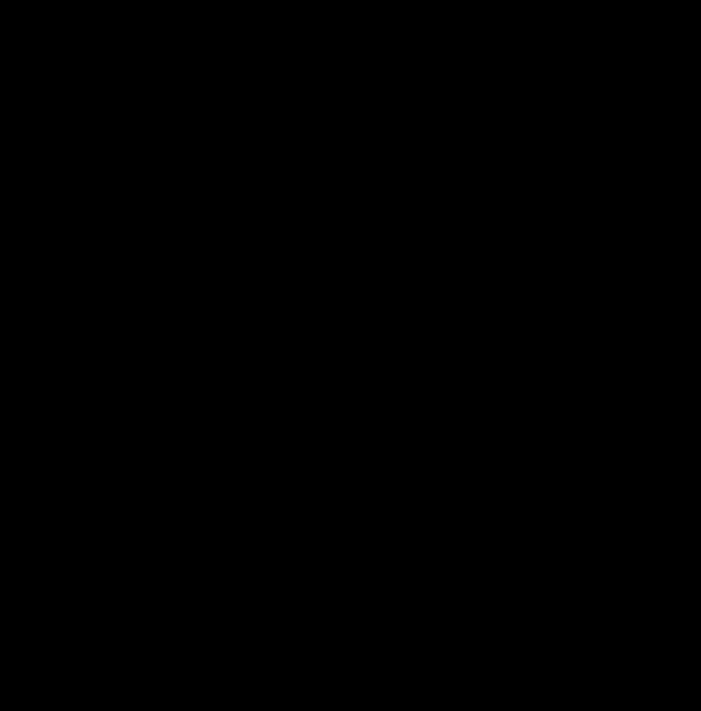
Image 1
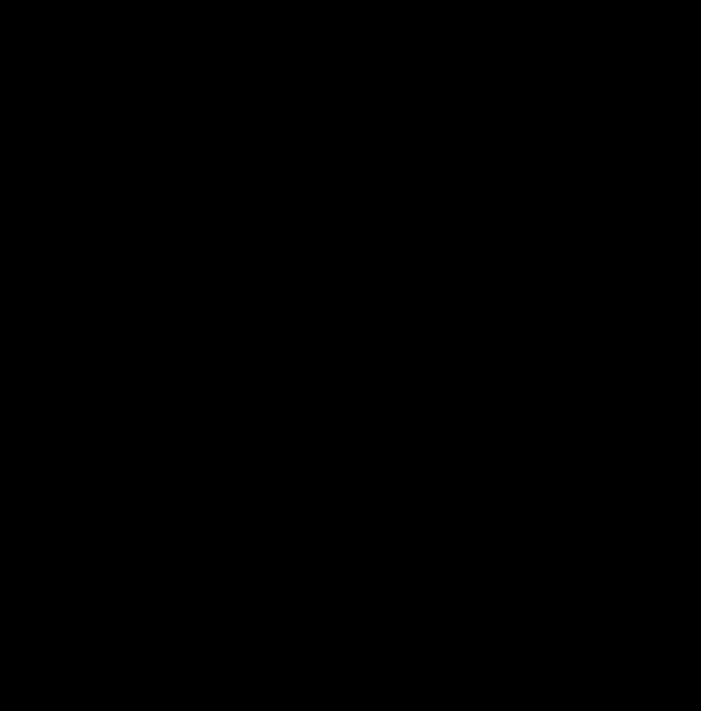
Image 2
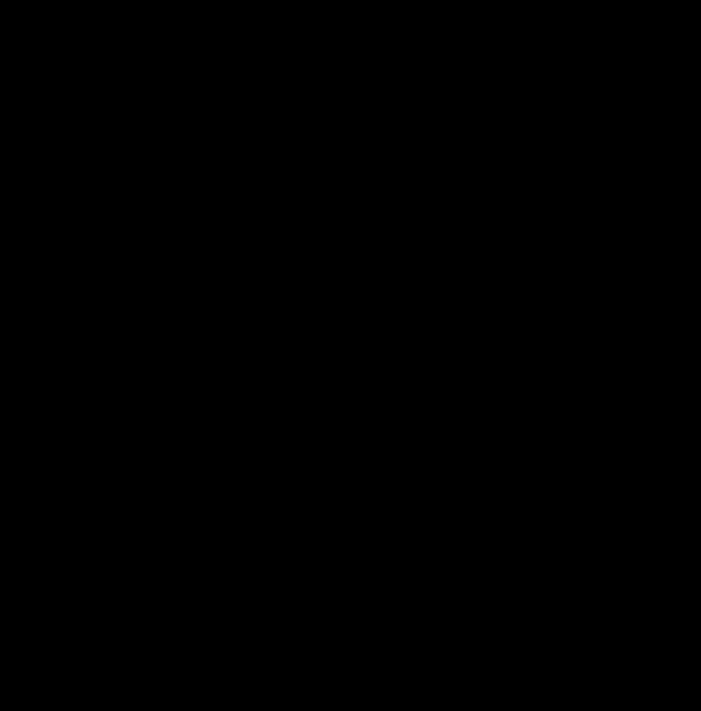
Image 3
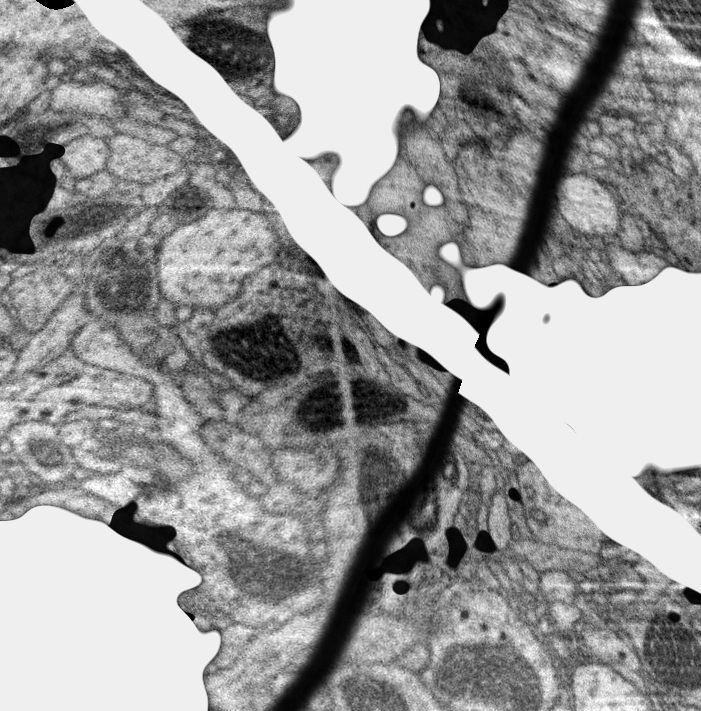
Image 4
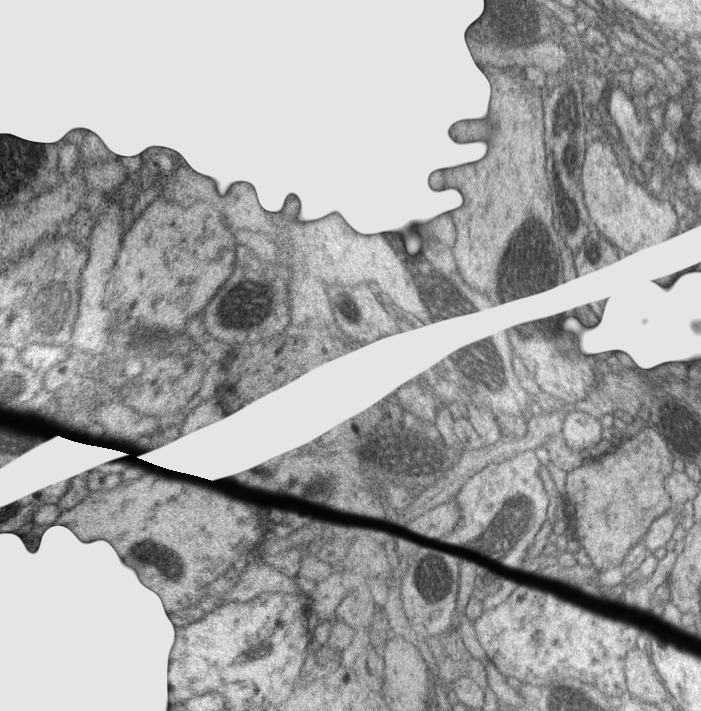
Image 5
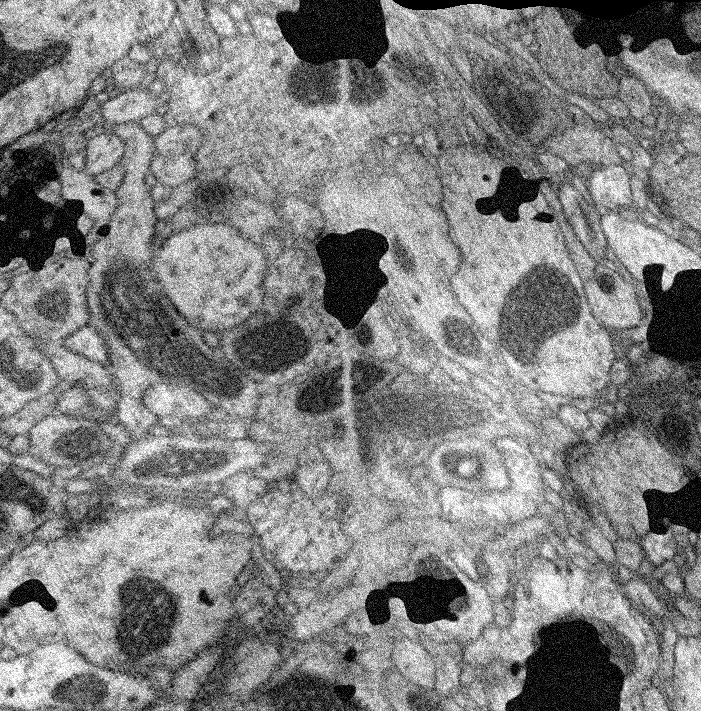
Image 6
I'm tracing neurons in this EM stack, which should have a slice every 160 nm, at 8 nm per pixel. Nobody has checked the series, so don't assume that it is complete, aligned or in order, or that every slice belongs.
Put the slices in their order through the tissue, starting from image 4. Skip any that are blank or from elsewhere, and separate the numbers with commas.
4, 6, 5

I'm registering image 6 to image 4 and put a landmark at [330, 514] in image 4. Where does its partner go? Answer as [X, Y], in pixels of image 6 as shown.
[339, 467]

